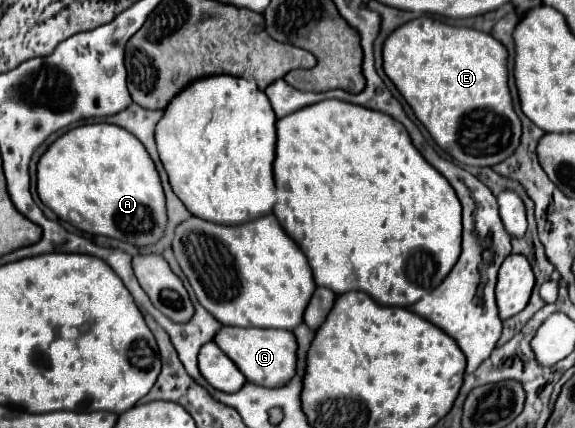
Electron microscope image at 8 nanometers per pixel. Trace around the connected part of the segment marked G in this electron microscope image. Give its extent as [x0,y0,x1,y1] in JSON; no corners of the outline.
[214,327,296,387]

